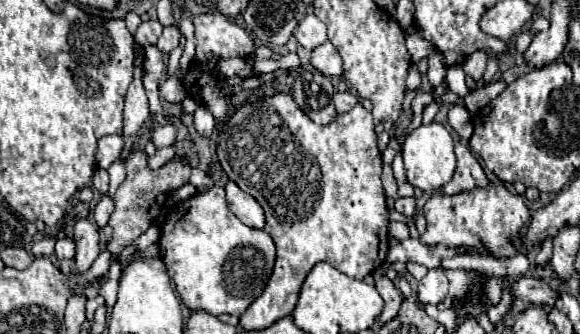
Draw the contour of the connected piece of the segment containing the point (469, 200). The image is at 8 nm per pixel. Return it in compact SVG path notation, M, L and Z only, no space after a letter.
M489 181L485 187L461 191L457 195L435 191L427 199L423 213L427 219L427 231L419 237L423 243L463 247L469 251L477 251L477 255L481 257L493 259L509 259L523 253L515 247L515 241L521 237L521 231L529 225L531 219L525 199L507 189L501 181Z

